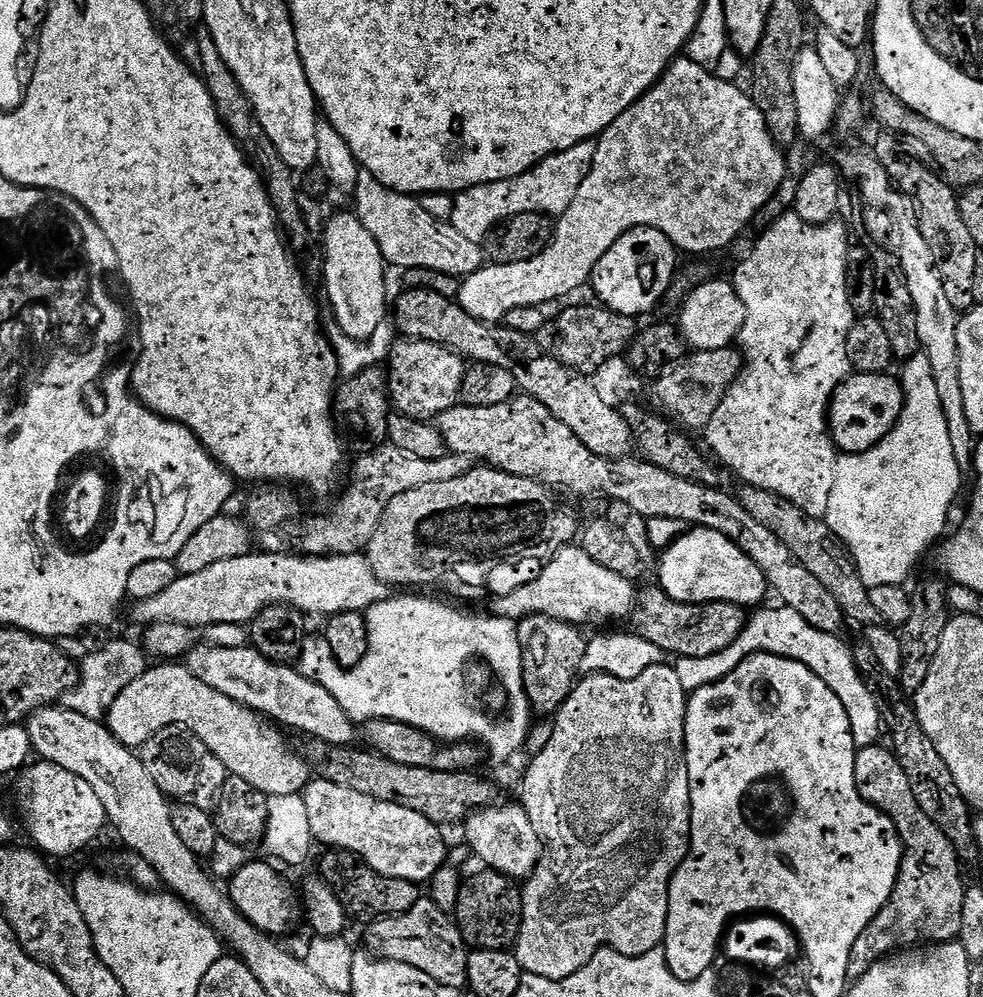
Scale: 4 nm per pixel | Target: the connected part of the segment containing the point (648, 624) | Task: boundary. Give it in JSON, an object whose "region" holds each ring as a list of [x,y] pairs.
{"region":[[[653,586],[639,593],[638,603],[634,609],[635,631],[650,642],[654,642],[654,646],[658,646],[665,654],[672,655],[673,652],[673,657],[710,658],[710,654],[718,654],[726,650],[726,646],[730,646],[742,634],[746,623],[744,612],[745,609],[741,605],[730,602],[710,602],[709,604],[678,602],[670,598],[670,594],[666,594],[663,588]]]}

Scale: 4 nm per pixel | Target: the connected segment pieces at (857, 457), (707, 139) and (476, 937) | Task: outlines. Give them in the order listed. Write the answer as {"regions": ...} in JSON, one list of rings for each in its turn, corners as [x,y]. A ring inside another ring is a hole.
{"regions":[[[[912,354],[907,360],[908,365],[904,368],[904,376],[902,375],[904,409],[900,421],[876,447],[865,452],[841,455],[836,461],[834,490],[830,490],[826,523],[847,549],[868,589],[905,583],[904,576],[915,570],[916,559],[928,547],[933,547],[932,540],[941,539],[940,524],[948,520],[948,507],[955,502],[962,479],[960,467],[954,458],[954,446],[950,446],[950,430],[940,401],[940,391],[934,384],[930,358]]],[[[690,58],[673,60],[660,76],[658,83],[638,102],[634,102],[634,106],[630,110],[623,112],[605,132],[600,133],[596,140],[594,166],[590,170],[590,174],[586,174],[582,186],[578,186],[578,194],[574,194],[574,202],[570,202],[568,209],[560,213],[555,221],[550,246],[542,254],[538,254],[538,258],[530,258],[526,262],[510,262],[509,264],[489,263],[476,273],[464,277],[460,285],[458,302],[466,310],[466,314],[470,314],[479,320],[500,322],[503,321],[505,314],[510,310],[515,310],[519,307],[539,308],[547,306],[546,304],[550,303],[551,300],[560,300],[563,296],[568,296],[571,292],[578,291],[583,284],[585,287],[591,281],[592,272],[598,266],[602,254],[606,254],[606,250],[610,250],[610,246],[614,246],[614,242],[618,242],[618,238],[622,238],[622,234],[626,234],[635,228],[662,230],[662,234],[666,234],[666,238],[670,238],[672,245],[681,253],[716,252],[719,248],[724,248],[727,244],[734,243],[739,238],[740,231],[752,219],[755,221],[763,207],[774,198],[775,191],[778,190],[778,186],[782,183],[786,165],[786,156],[782,151],[781,145],[777,144],[770,134],[770,130],[766,126],[766,122],[762,118],[758,106],[753,102],[751,95],[745,89],[743,92],[739,88],[740,86],[739,83],[731,80],[718,78],[715,71],[698,66],[698,62],[694,62]]],[[[479,870],[460,885],[454,919],[460,928],[464,943],[475,950],[508,950],[513,947],[522,926],[524,893],[517,881],[500,872]]]]}

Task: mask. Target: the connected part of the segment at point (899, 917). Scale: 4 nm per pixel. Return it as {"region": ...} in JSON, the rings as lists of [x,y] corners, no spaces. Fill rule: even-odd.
{"region":[[[877,742],[859,749],[856,754],[854,772],[858,782],[858,790],[867,804],[873,804],[877,810],[884,812],[896,823],[900,840],[904,846],[903,862],[900,864],[898,882],[892,891],[885,907],[866,926],[864,933],[854,942],[854,950],[850,954],[849,977],[859,978],[866,975],[876,964],[889,954],[917,945],[929,940],[931,943],[951,943],[955,941],[962,928],[962,902],[967,892],[966,883],[962,878],[962,861],[959,852],[950,842],[941,828],[918,805],[910,778],[906,778],[906,770],[902,770],[902,762],[897,758],[891,747]]]}

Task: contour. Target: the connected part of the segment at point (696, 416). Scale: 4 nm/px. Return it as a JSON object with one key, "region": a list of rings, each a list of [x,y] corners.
{"region":[[[735,347],[709,352],[693,351],[674,371],[655,381],[656,400],[665,408],[663,411],[685,429],[707,429],[710,418],[714,418],[714,410],[718,410],[722,398],[741,376],[745,363],[743,355]]]}

